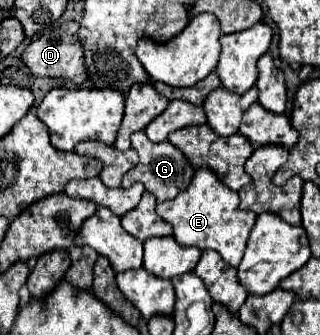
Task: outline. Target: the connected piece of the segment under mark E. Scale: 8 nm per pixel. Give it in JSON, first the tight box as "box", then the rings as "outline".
{"box":[156,167,256,267],"outline":[[[208,167],[196,169],[188,189],[178,193],[172,201],[158,203],[156,213],[174,227],[174,239],[180,245],[194,245],[202,251],[214,249],[232,267],[238,267],[248,235],[256,221],[256,215],[252,211],[240,209],[238,193],[228,189]]]}

